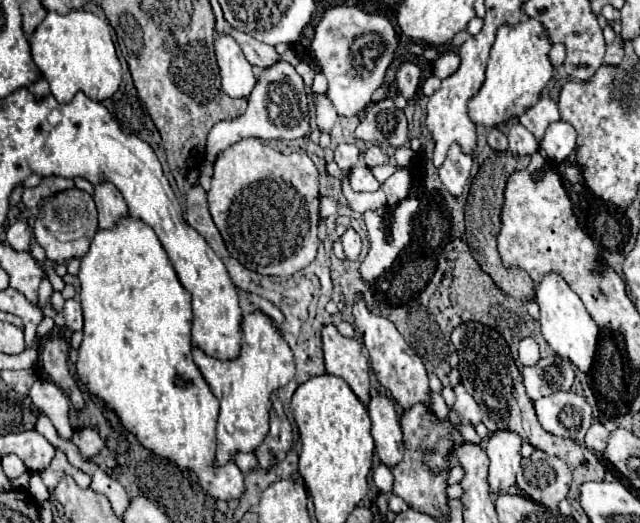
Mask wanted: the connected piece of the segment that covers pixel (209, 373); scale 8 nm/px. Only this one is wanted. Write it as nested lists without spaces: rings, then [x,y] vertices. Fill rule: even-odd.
[[[262,310],[242,316],[240,354],[230,360],[218,360],[192,346],[192,356],[202,376],[210,384],[214,396],[220,400],[218,416],[218,452],[216,464],[226,464],[234,452],[254,452],[268,432],[268,412],[272,408],[270,394],[280,388],[280,378],[294,378],[294,354],[280,330]],[[260,360],[260,364],[258,364]]]

